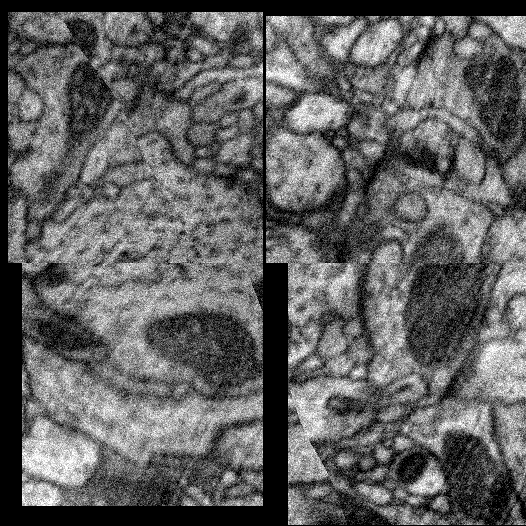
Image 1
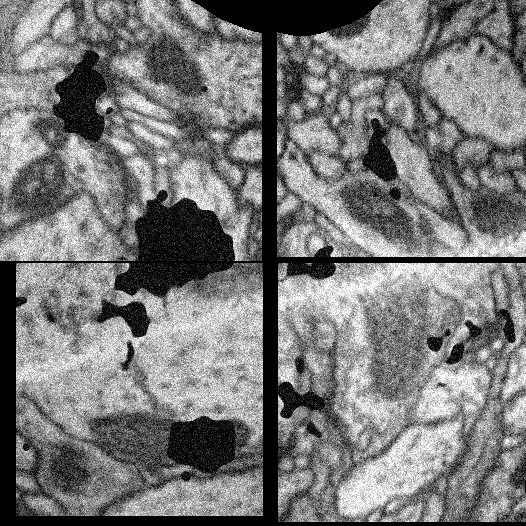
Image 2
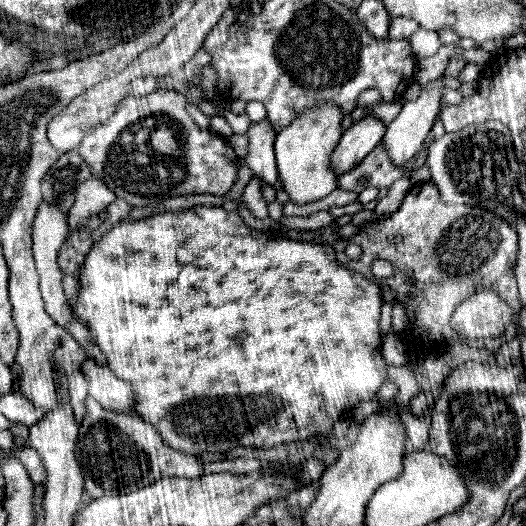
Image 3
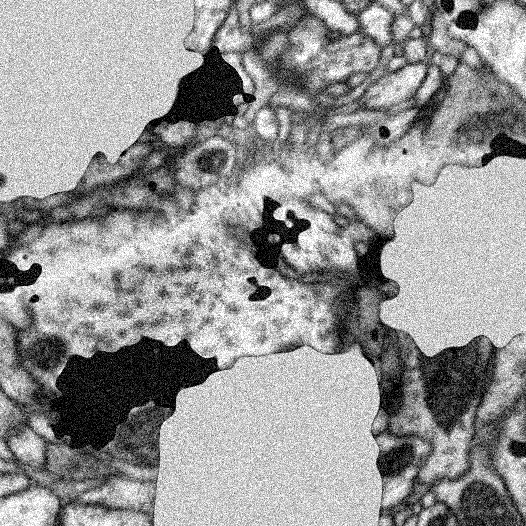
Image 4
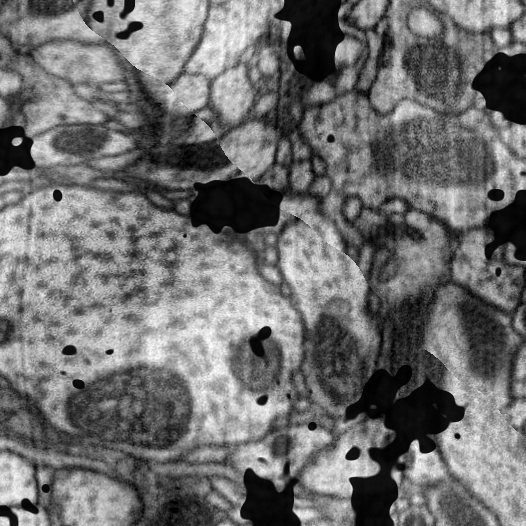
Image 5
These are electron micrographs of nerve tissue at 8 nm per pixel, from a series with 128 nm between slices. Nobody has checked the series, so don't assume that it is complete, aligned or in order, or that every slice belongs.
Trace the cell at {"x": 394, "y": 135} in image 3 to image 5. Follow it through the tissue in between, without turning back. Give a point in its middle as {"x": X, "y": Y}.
{"x": 249, "y": 151}

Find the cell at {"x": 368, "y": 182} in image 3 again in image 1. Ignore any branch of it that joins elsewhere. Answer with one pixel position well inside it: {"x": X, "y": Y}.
{"x": 242, "y": 94}

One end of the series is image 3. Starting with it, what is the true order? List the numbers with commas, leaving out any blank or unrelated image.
3, 2, 1, 4, 5

